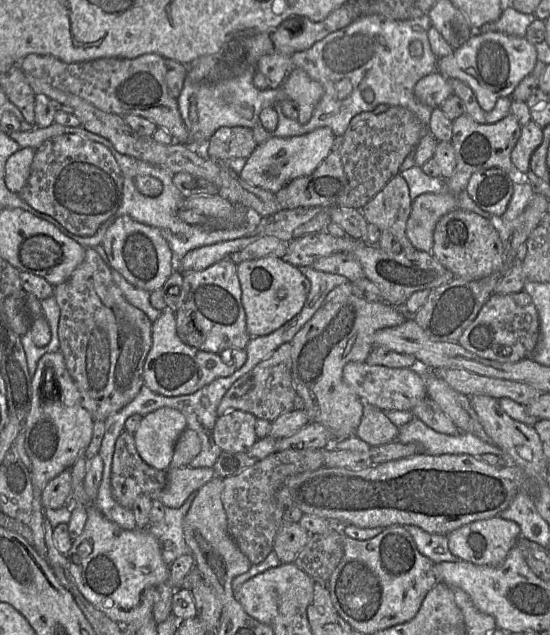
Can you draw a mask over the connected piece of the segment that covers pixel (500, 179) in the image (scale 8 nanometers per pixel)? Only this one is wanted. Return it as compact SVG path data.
M501 168L474 172L465 189L466 193L483 211L502 216L513 193L514 184L523 173L508 173Z

